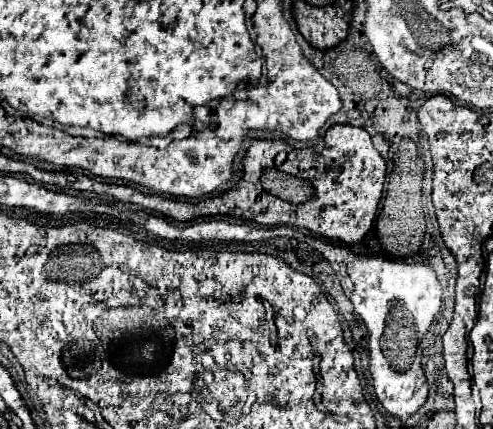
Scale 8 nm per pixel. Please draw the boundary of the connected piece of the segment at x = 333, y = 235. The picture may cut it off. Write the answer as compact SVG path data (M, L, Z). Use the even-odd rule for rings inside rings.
M333 125L325 135L323 145L327 149L327 163L323 163L323 173L319 173L319 179L311 177L311 185L315 187L315 197L301 205L293 205L275 195L265 193L261 187L263 171L267 167L273 167L275 155L279 151L289 151L289 145L281 141L253 141L245 155L243 179L237 183L233 191L219 197L219 209L217 209L219 215L233 215L267 227L273 225L305 227L321 237L327 237L343 245L359 243L371 229L381 201L385 173L387 173L385 159L373 147L369 133L365 129L351 125Z

